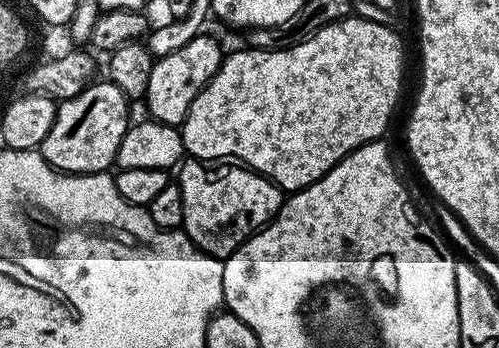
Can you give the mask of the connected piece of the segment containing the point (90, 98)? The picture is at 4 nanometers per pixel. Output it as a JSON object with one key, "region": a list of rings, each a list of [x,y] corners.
{"region":[[[88,83],[81,94],[62,101],[56,107],[55,121],[41,145],[42,154],[52,168],[72,174],[86,174],[106,172],[115,164],[121,138],[129,127],[129,101],[115,84],[102,83]]]}

